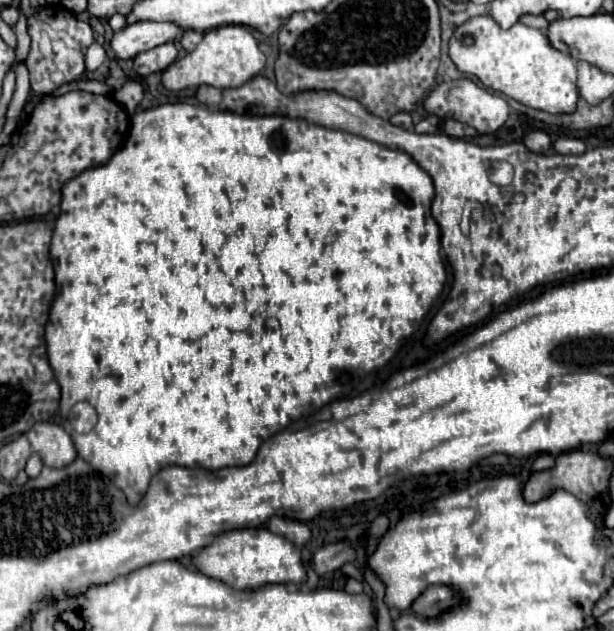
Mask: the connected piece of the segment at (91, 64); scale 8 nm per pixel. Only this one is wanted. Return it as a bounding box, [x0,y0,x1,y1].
[84,43,106,71]

